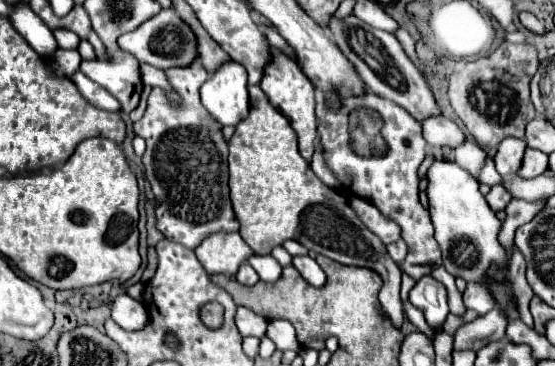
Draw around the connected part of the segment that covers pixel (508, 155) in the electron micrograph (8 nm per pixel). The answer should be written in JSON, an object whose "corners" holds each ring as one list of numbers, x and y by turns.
{"corners":[[507,137,501,141,497,155,495,155,495,165,497,165,497,171,501,173,501,177,509,177,509,175,515,175,519,171,525,147,527,145,523,139]]}

